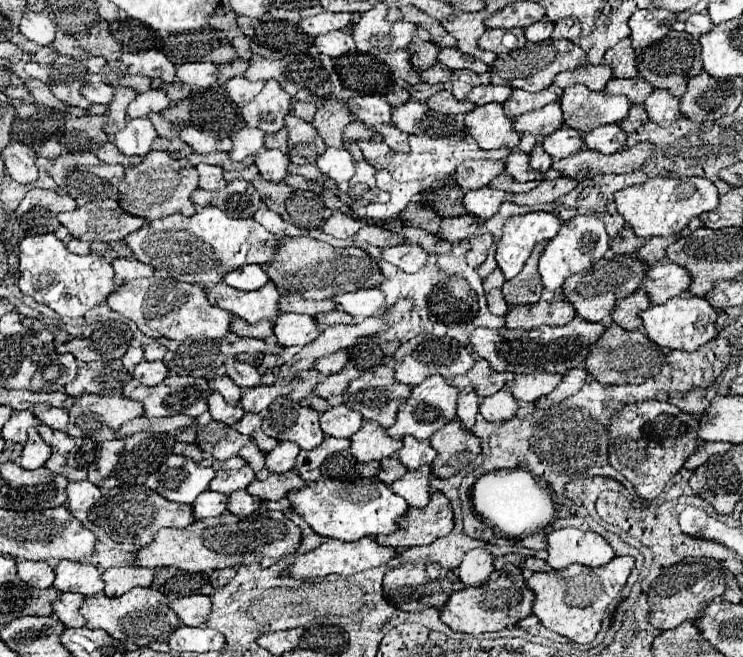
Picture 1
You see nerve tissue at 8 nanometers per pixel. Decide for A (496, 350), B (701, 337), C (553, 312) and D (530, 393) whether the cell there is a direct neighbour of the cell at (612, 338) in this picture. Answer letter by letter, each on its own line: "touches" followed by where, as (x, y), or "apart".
A: touches (595, 343)
B: touches (647, 336)
C: apart
D: apart

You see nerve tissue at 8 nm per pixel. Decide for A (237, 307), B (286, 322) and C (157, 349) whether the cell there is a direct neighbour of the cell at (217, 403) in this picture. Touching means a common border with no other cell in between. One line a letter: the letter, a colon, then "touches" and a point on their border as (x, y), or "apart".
A: apart
B: apart
C: apart

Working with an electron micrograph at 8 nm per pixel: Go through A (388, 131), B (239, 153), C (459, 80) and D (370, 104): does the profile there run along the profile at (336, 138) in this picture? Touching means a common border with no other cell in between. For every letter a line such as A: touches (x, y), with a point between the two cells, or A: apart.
A: apart
B: apart
C: apart
D: touches (350, 109)

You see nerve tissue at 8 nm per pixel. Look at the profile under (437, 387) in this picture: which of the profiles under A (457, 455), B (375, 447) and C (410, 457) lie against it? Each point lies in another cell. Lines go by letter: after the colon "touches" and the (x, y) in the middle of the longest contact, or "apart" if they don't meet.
A: touches (441, 427)
B: touches (392, 437)
C: touches (415, 438)

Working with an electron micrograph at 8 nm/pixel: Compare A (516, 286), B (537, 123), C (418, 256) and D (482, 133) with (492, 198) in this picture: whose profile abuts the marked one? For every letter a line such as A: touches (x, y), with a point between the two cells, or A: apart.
A: apart
B: apart
C: apart
D: apart

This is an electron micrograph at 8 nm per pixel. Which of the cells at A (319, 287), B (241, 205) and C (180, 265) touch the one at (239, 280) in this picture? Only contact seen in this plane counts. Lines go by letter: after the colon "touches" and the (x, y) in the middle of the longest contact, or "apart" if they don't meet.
A: touches (266, 272)
B: apart
C: touches (241, 267)

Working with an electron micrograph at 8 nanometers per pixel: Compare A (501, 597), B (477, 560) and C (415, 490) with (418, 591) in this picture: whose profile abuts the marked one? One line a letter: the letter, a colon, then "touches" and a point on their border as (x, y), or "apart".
A: touches (450, 596)
B: touches (459, 578)
C: apart

